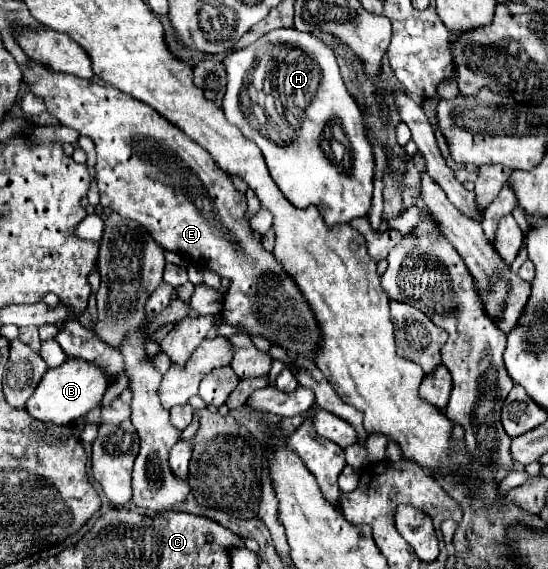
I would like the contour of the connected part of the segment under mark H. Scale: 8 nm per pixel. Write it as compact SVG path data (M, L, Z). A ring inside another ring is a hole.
M275 29L265 33L255 43L233 51L225 57L227 67L227 91L223 97L223 113L227 121L241 129L245 137L255 141L263 151L269 173L281 193L299 209L315 205L327 225L349 223L355 217L365 217L371 207L373 193L373 171L375 159L371 145L367 141L363 113L359 111L355 99L349 95L333 51L315 35L297 29ZM253 69L267 69L263 77L263 89L251 101L251 117L237 111L237 97L243 85L253 83Z

